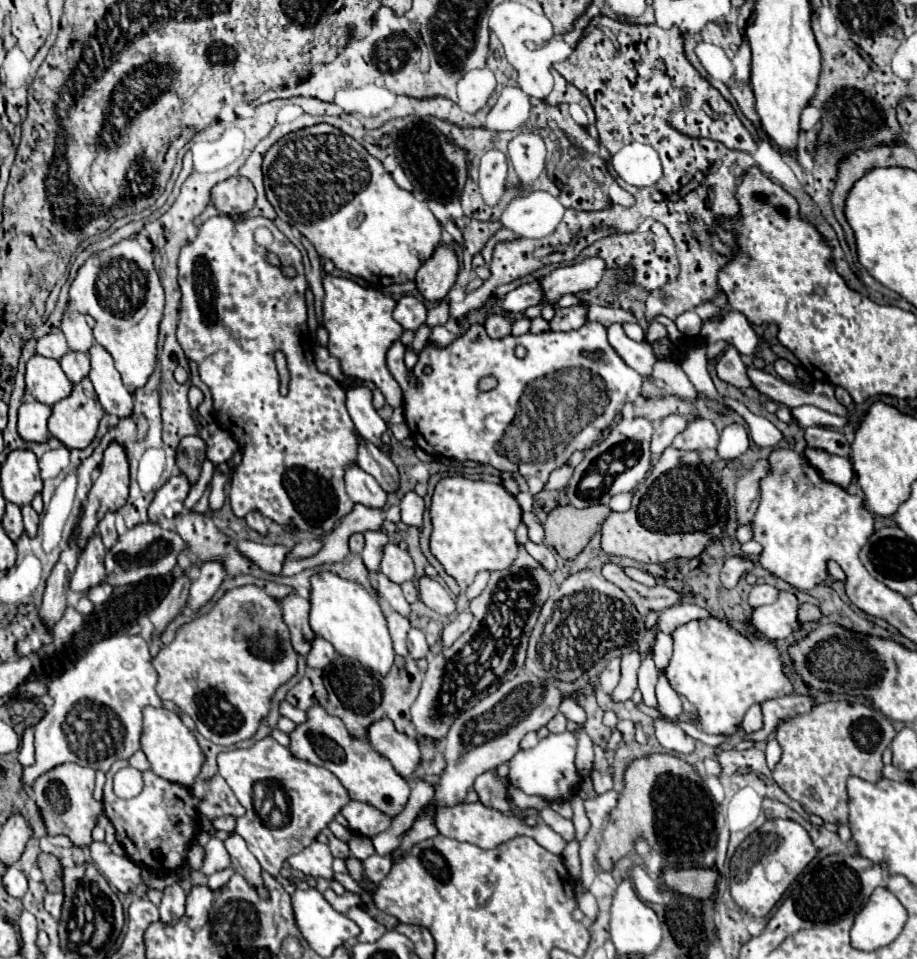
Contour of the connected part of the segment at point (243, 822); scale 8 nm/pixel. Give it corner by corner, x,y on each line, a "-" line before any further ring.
272,736
262,738
252,748
246,750
222,752
218,756
218,772
228,782
238,802
246,808
246,814
238,818
234,830
246,840
248,850
256,856
262,870
270,872
272,876
280,872
284,860
288,860
290,856
302,852
308,844
312,844
320,834
320,830
324,830
332,822
332,818
340,812
340,808
350,800
348,790
330,770
294,758
290,750
280,746

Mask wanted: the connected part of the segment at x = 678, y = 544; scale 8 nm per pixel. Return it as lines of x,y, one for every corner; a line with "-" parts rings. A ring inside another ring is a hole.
636,492
630,510
610,512
608,518
604,520
604,524
600,528
600,546
606,554
626,556
626,558
632,558
638,562
648,562
648,564
664,564
664,562
670,562
676,558
686,558
686,560
698,558
706,550
706,546
718,538
718,536
712,536
708,532
670,532
670,534
666,534
666,532
648,530
640,522
638,504
640,504
640,496

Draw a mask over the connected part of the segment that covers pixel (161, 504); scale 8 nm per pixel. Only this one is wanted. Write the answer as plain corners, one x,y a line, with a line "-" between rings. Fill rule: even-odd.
178,472
176,476
172,476
158,492
154,502
148,508
148,516
150,522
154,522
156,514
166,514
166,516
174,516
176,512
184,512
184,500
188,496
192,488
192,482
186,478
184,472

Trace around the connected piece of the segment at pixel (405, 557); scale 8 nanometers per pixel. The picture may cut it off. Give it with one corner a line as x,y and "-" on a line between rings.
386,544
384,556
382,556
382,568
380,568
392,582
402,584
406,580
414,578
414,562
408,550
402,550
398,544

